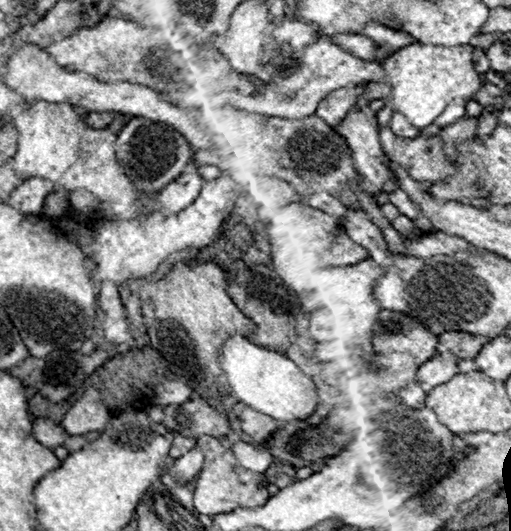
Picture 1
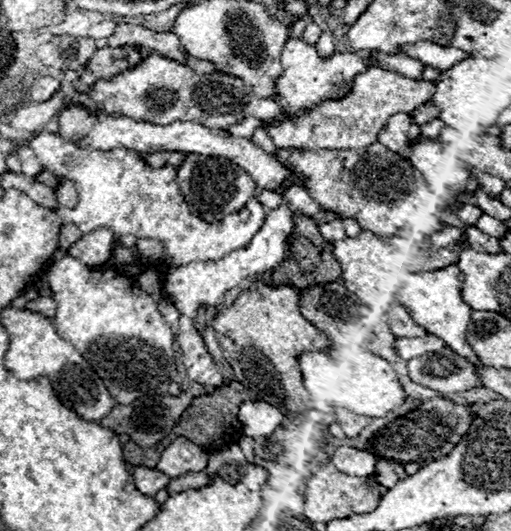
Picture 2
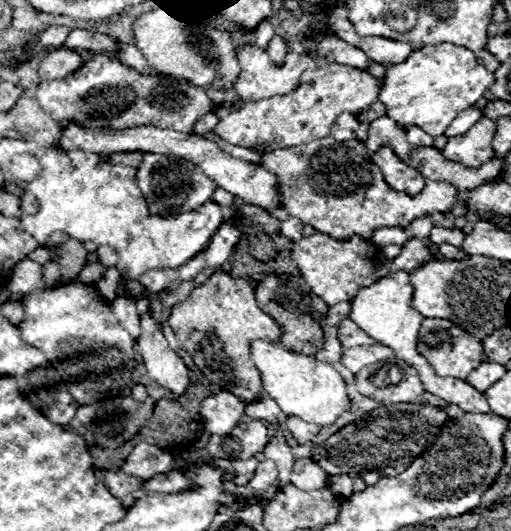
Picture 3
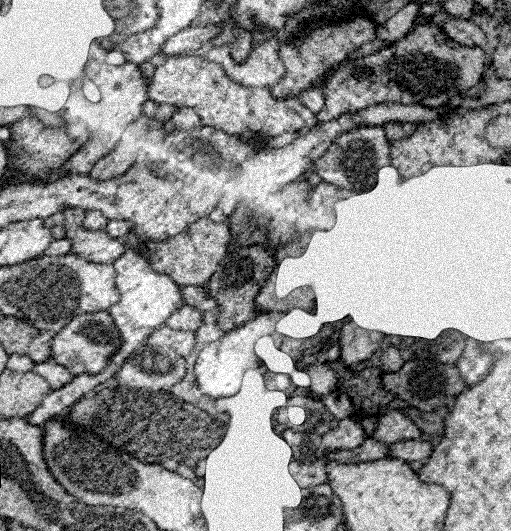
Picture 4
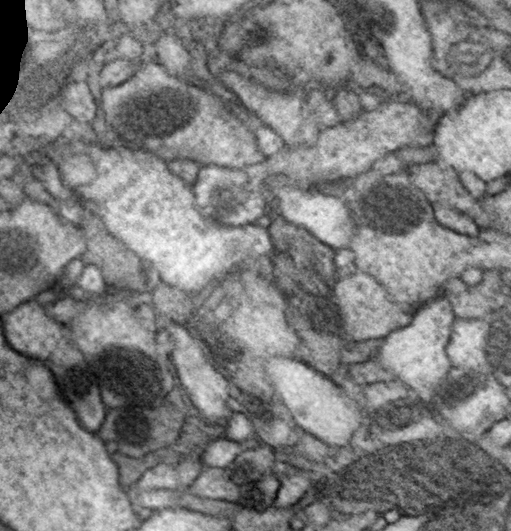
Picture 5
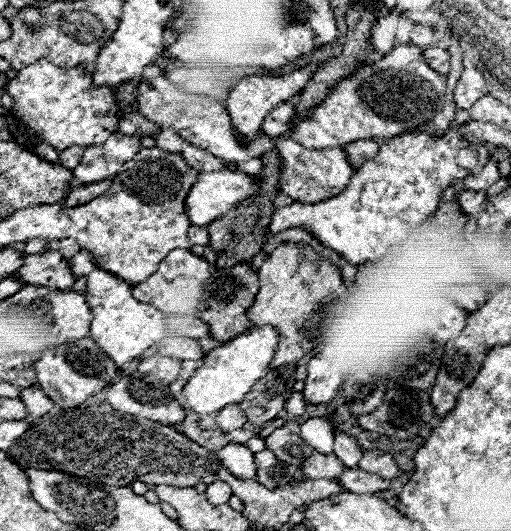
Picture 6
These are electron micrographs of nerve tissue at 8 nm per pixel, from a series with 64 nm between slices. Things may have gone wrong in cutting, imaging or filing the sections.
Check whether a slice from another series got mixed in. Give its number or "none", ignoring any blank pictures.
none

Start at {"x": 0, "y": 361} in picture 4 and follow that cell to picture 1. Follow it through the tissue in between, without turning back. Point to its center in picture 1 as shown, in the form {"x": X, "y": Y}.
{"x": 499, "y": 358}

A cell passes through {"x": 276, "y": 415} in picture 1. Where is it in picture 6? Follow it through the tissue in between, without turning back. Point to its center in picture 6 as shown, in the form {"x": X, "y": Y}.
{"x": 229, "y": 372}

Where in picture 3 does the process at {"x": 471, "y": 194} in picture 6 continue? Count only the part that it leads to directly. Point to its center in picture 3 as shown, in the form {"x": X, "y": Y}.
{"x": 9, "y": 205}

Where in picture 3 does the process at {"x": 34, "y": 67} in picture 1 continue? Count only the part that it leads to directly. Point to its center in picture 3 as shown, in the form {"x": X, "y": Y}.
{"x": 248, "y": 181}

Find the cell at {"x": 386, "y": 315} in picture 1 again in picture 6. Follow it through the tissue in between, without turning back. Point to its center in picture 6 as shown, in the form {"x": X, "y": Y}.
{"x": 67, "y": 375}

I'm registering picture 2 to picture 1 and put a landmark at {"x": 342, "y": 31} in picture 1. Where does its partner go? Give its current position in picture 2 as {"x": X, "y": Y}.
{"x": 393, "y": 55}

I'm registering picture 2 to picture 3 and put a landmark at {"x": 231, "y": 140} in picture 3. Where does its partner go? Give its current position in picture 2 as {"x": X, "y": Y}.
{"x": 275, "y": 142}

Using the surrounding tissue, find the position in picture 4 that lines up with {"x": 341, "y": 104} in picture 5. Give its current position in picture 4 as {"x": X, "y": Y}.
{"x": 242, "y": 61}

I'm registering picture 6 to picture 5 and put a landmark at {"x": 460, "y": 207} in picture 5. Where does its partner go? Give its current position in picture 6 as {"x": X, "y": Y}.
{"x": 85, "y": 176}

